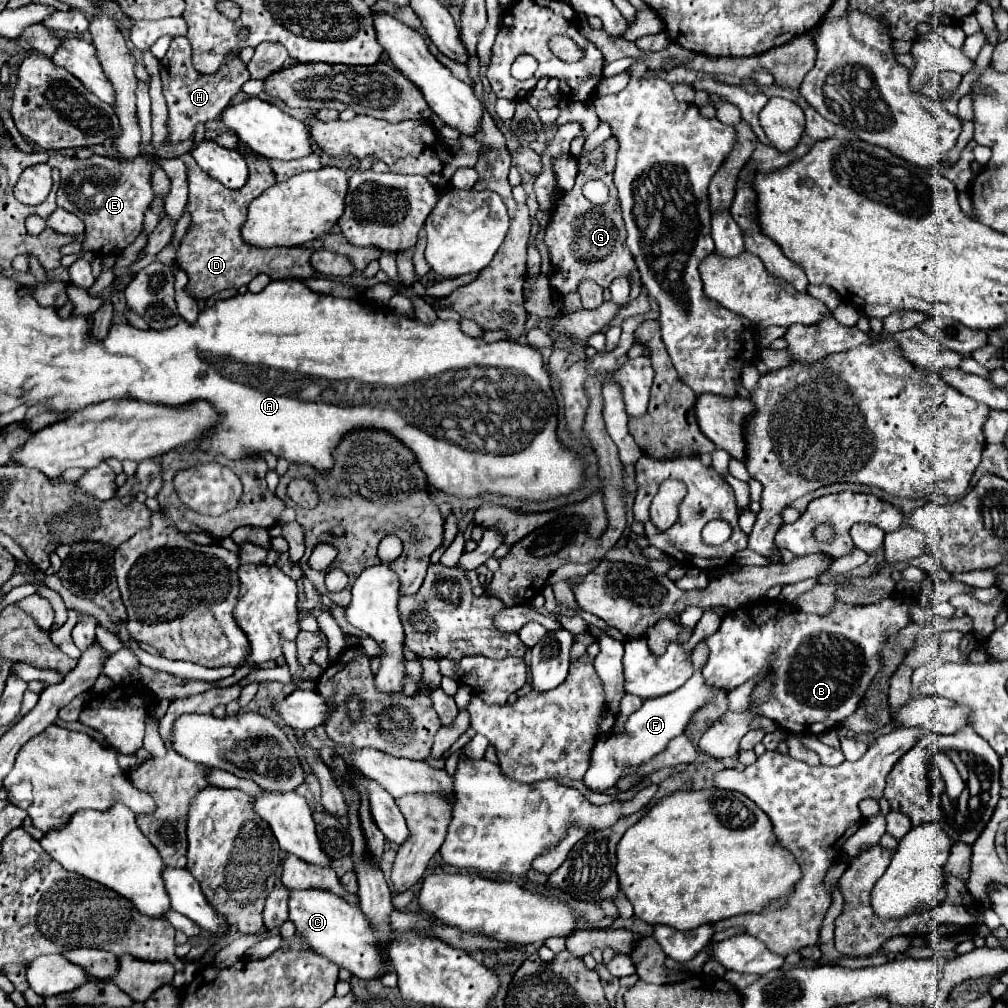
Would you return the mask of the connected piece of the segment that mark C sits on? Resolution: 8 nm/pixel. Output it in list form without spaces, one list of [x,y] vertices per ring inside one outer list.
[[[318,887],[290,891],[288,907],[288,919],[296,925],[296,935],[308,943],[308,949],[314,955],[322,955],[324,959],[334,961],[340,969],[348,969],[360,979],[378,979],[390,971],[386,959],[378,953],[376,933],[370,929],[368,921],[356,905],[346,903],[346,899],[334,895],[332,891],[322,891]]]

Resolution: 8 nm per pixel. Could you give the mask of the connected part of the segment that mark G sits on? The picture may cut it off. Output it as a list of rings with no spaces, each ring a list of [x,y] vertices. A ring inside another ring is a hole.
[[[606,163],[606,175],[594,175],[594,179],[602,179],[610,189],[610,199],[606,205],[592,205],[586,201],[582,193],[582,185],[576,183],[570,193],[564,193],[558,205],[554,207],[554,221],[546,229],[544,245],[550,249],[550,259],[554,267],[554,275],[550,277],[550,283],[554,291],[560,295],[566,295],[570,291],[576,291],[580,279],[590,277],[600,287],[608,287],[616,277],[630,277],[632,271],[636,271],[634,257],[630,255],[630,249],[626,247],[626,229],[620,213],[618,193],[612,183],[612,171],[614,163]],[[600,261],[598,265],[584,265]]]

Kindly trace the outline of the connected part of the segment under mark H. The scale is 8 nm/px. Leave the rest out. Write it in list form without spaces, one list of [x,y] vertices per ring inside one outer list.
[[[174,37],[170,43],[168,53],[160,61],[160,79],[162,79],[162,91],[168,103],[168,145],[178,145],[186,139],[190,139],[196,131],[196,125],[208,123],[220,115],[220,111],[230,103],[230,99],[242,89],[242,85],[250,79],[246,65],[232,57],[228,59],[214,75],[202,75],[198,73],[192,63],[192,49],[186,37]]]

